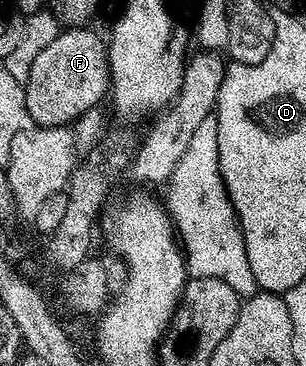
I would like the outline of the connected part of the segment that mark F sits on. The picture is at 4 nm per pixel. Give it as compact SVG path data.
M90 26L72 27L60 30L56 39L50 41L41 53L37 54L29 69L29 77L23 84L25 105L36 127L67 127L74 124L86 110L93 109L103 103L109 95L111 67L107 63L107 43Z

